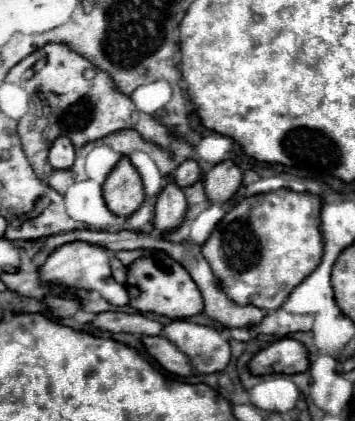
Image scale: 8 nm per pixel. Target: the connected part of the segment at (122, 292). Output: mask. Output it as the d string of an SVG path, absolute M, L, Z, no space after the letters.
M70 242L60 248L56 248L46 262L38 268L40 282L42 284L52 284L52 286L64 286L64 288L74 288L74 290L96 290L102 294L104 300L108 300L114 306L126 306L128 304L128 292L122 284L118 284L112 274L110 274L110 264L108 264L108 250L100 246L92 246L86 242Z

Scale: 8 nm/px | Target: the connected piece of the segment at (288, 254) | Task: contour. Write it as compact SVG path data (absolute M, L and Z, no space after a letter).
M284 188L238 202L202 246L202 254L226 296L236 304L278 310L290 292L320 264L324 246L318 214L318 196Z

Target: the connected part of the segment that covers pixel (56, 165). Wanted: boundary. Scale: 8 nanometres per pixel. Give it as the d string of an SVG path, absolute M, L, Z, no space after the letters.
M66 136L54 140L54 144L50 146L50 154L48 154L48 162L54 170L68 170L74 164L74 146L70 144L70 140Z

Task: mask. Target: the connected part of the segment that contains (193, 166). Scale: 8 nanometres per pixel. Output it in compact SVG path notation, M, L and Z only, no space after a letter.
M186 160L174 170L172 182L178 184L180 188L186 188L186 186L194 184L198 180L198 176L200 176L200 166L194 160Z

